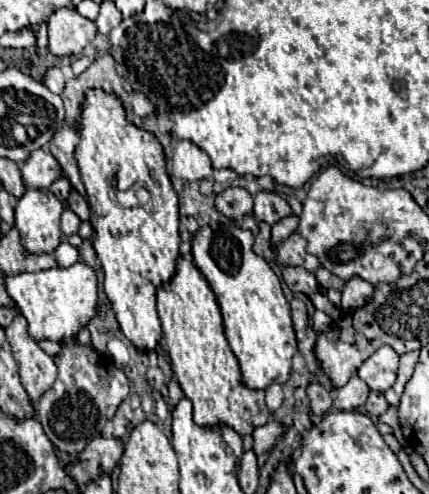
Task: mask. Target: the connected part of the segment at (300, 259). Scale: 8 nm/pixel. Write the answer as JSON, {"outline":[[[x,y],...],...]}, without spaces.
{"outline":[[[293,232],[277,246],[277,262],[283,266],[303,266],[309,272],[319,266],[319,260],[307,252],[307,240],[299,232]]]}

